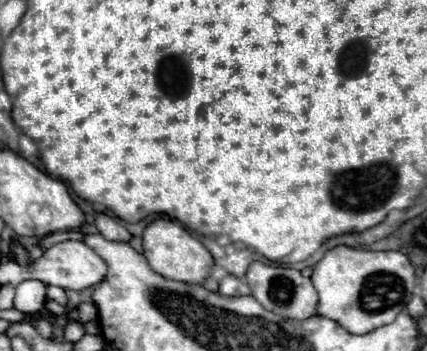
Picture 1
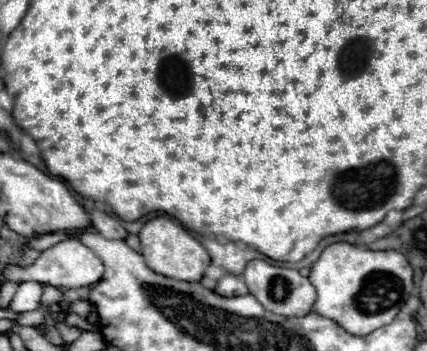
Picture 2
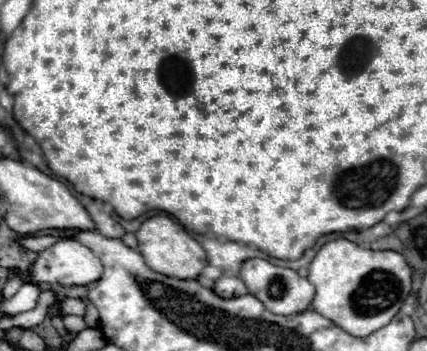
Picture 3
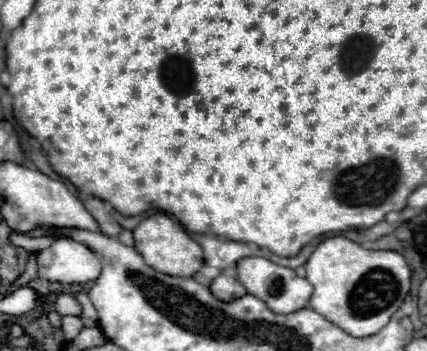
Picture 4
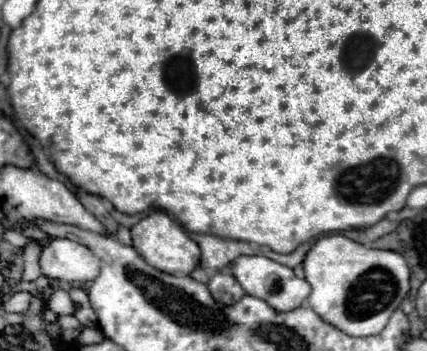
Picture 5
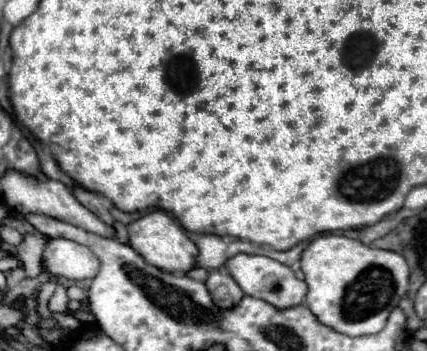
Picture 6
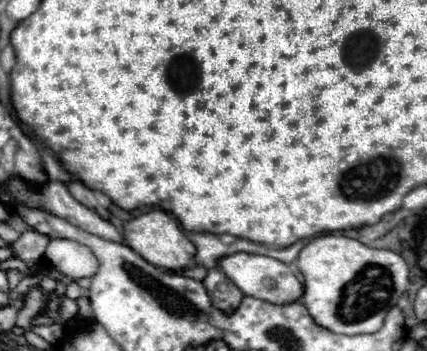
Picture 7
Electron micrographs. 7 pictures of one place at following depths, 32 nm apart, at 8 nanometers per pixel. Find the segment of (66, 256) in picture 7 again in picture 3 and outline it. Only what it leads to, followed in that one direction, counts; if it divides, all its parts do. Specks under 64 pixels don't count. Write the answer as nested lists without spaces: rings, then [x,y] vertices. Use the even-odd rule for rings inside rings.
[[[62,238],[40,252],[36,262],[22,272],[28,280],[60,286],[86,286],[102,276],[100,258],[74,238]]]

